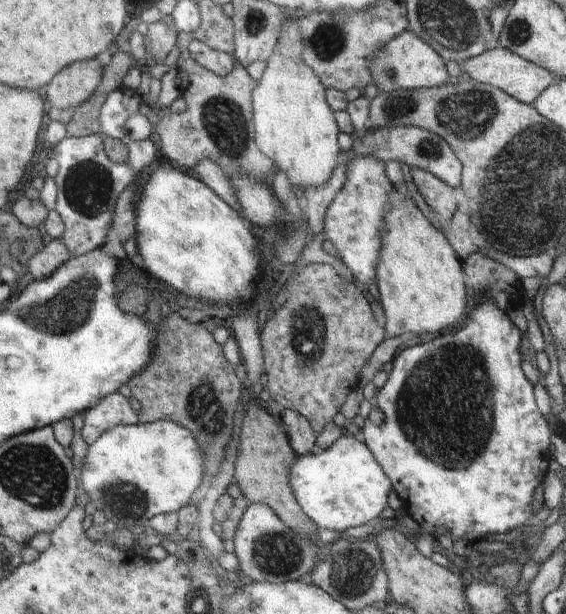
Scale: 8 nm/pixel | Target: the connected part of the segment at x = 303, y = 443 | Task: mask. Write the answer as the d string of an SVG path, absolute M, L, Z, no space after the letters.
M292 409L279 411L282 421L286 424L286 433L290 436L290 445L299 456L312 454L312 447L317 444L317 435L309 421Z

